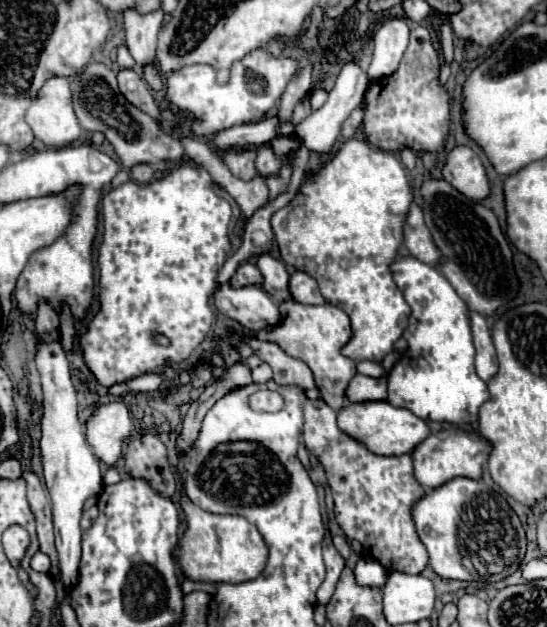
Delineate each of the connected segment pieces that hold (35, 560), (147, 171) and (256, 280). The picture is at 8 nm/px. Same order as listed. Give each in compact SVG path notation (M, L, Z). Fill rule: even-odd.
M36 552L32 556L32 560L30 560L30 566L32 566L32 570L46 574L50 570L50 558L46 554L42 554L42 552Z
M148 164L132 166L132 180L136 180L136 182L150 182L152 176L154 176L152 166L148 166Z
M242 262L236 270L236 274L230 278L232 286L260 286L262 284L262 274L252 262Z

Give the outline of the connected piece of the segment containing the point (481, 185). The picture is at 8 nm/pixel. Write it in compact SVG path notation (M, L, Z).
M454 146L446 154L442 176L470 200L482 200L490 194L484 166L468 146Z

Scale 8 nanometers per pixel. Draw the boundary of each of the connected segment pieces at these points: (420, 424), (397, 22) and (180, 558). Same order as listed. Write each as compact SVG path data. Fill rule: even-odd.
M360 402L360 404L346 404L338 410L338 428L350 438L358 438L372 454L378 456L400 456L412 452L416 444L420 444L428 434L428 424L414 416L406 408L396 408L388 402Z
M394 18L384 22L374 34L374 58L368 68L370 80L390 76L398 68L406 46L408 46L406 20Z
M180 492L180 508L186 518L186 530L180 536L178 544L172 550L174 560L178 562L182 574L194 582L246 582L256 578L268 556L268 548L248 520L242 516L220 516L206 512L190 502L186 492Z

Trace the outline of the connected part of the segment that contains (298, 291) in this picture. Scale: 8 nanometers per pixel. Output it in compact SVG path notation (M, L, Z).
M292 272L290 274L290 294L296 302L302 302L302 304L322 304L326 302L318 290L318 284L312 276L304 274L304 272Z

